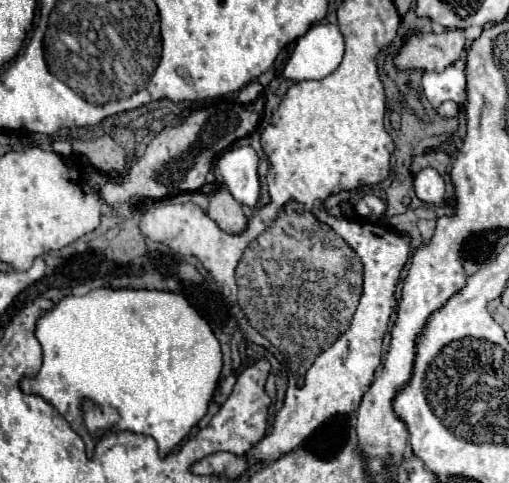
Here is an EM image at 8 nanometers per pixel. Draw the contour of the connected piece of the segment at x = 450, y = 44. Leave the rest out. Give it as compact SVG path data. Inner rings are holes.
M462 29L412 35L394 61L400 69L442 71L460 59L464 47L466 47L466 37Z

